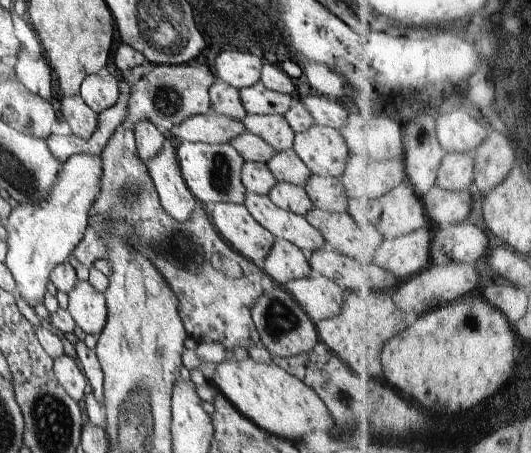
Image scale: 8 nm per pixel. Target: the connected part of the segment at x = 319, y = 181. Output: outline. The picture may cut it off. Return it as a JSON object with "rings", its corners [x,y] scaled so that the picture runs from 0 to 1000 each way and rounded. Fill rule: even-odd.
{"rings":[[[588,384],[573,417],[593,457],[621,470],[657,470],[655,433],[642,393]]]}

